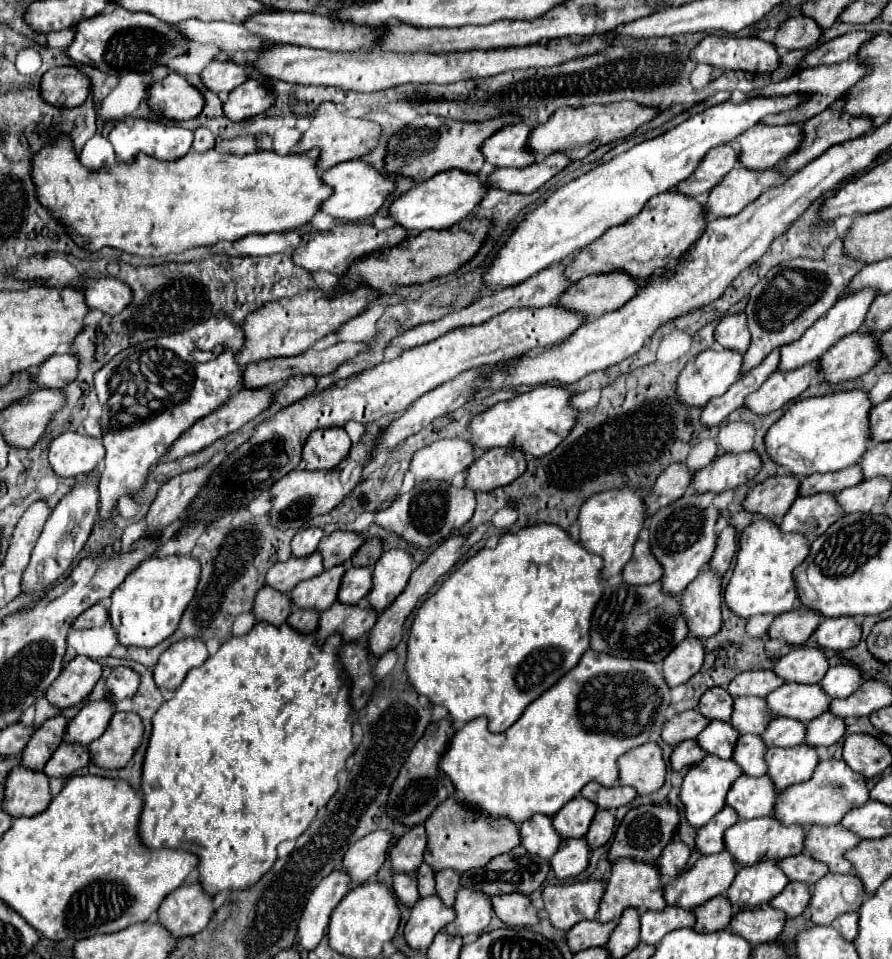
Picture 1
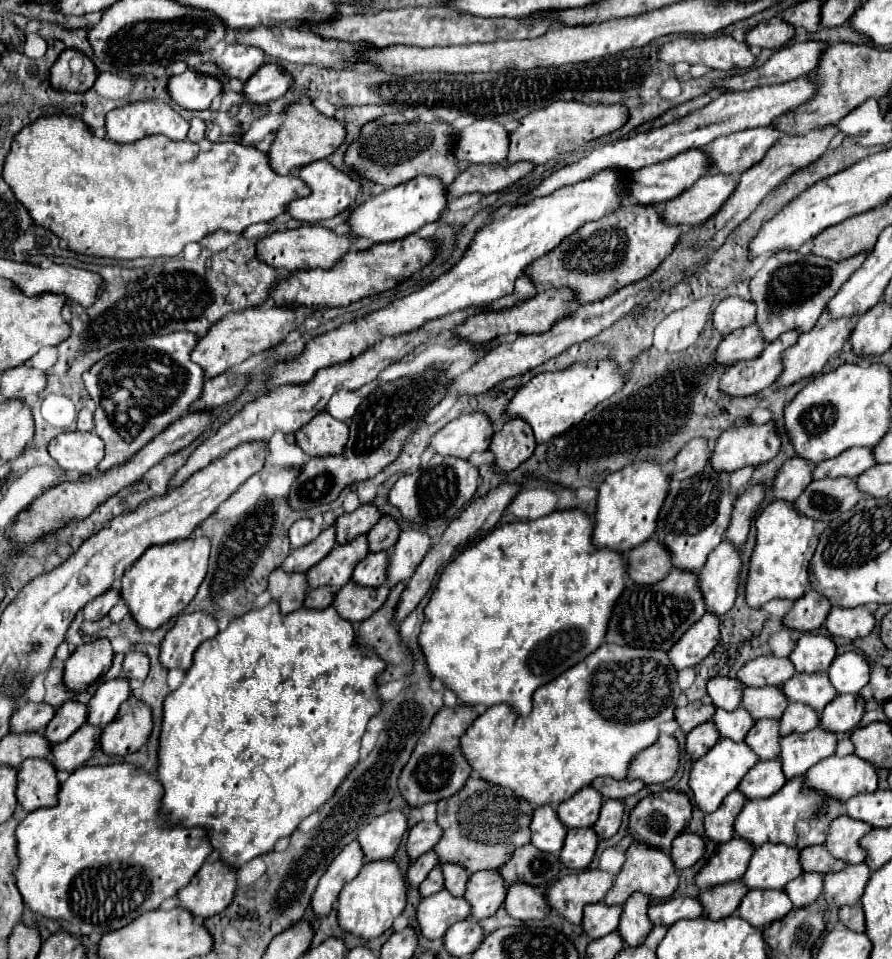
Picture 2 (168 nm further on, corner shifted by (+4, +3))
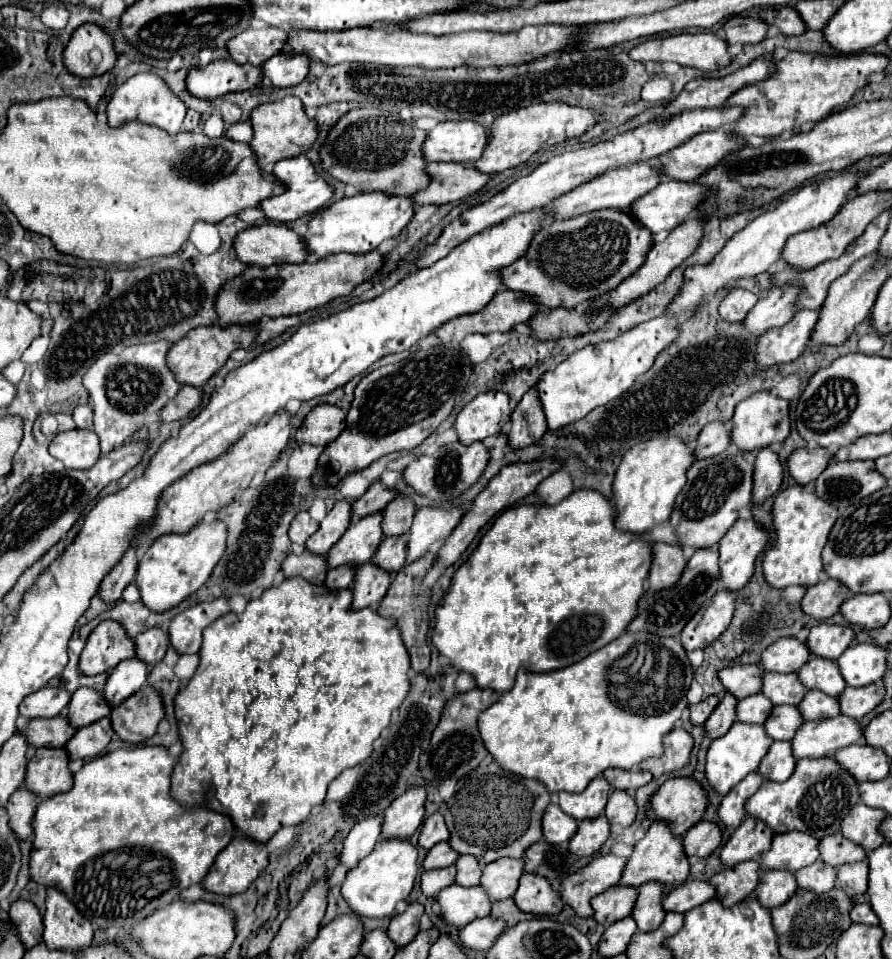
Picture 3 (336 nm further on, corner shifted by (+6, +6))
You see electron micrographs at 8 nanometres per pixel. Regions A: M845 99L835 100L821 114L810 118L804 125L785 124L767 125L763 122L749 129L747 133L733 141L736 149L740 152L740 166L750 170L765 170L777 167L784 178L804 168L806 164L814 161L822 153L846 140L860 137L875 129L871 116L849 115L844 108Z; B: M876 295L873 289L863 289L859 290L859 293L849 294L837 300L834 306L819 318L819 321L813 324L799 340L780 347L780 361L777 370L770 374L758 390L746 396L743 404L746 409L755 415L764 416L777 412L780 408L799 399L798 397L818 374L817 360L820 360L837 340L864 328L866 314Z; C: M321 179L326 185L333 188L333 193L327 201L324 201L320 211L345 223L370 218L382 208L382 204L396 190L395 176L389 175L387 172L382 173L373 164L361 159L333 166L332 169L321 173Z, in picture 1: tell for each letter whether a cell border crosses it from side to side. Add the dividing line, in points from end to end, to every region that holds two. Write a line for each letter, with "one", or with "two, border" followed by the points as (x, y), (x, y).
A: two, border (803, 125), (804, 139), (801, 147), (778, 167)
B: two, border (816, 362), (802, 365), (790, 372), (779, 371), (777, 368)
C: one

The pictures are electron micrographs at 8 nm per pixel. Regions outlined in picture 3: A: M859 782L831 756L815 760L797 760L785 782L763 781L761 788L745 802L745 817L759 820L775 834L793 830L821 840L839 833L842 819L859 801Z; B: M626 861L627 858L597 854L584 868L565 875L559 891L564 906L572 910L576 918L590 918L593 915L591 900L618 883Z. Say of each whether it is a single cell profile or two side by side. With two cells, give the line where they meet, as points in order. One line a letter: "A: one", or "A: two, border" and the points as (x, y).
A: one
B: one

